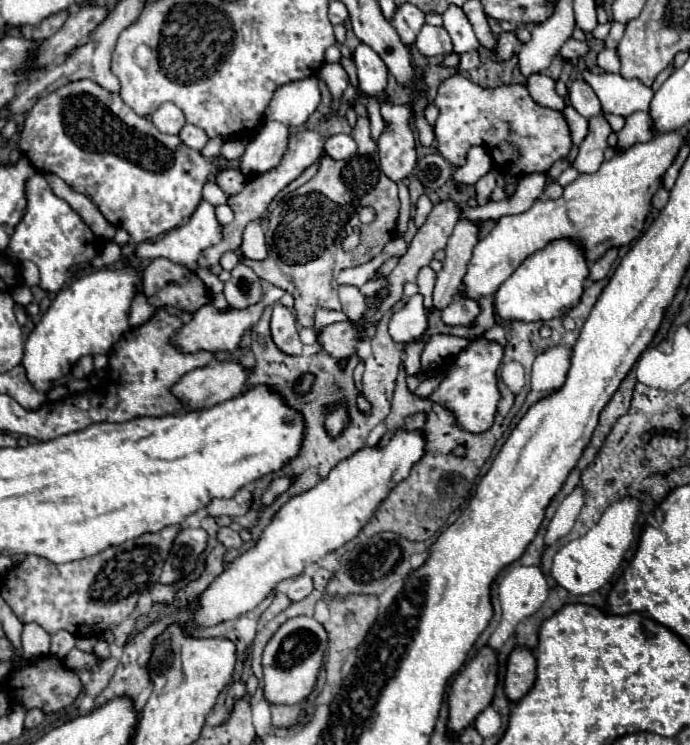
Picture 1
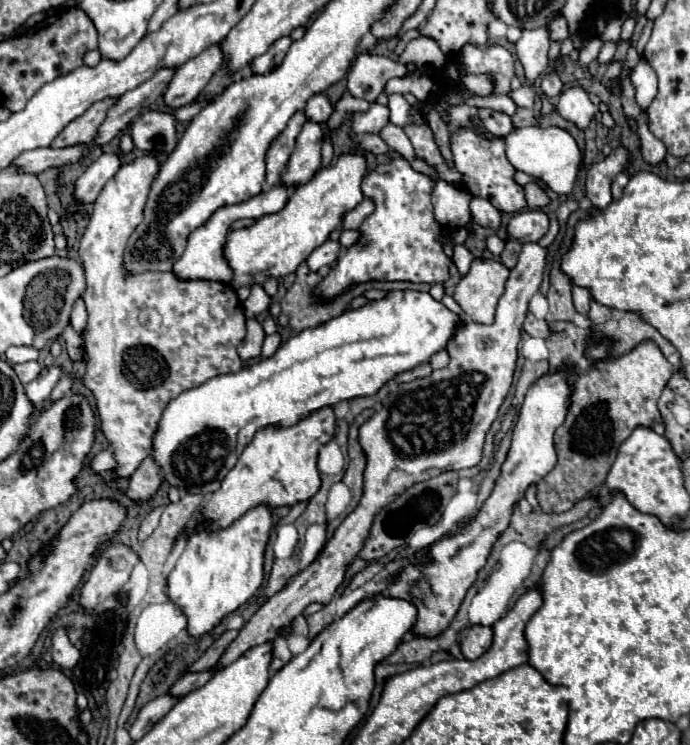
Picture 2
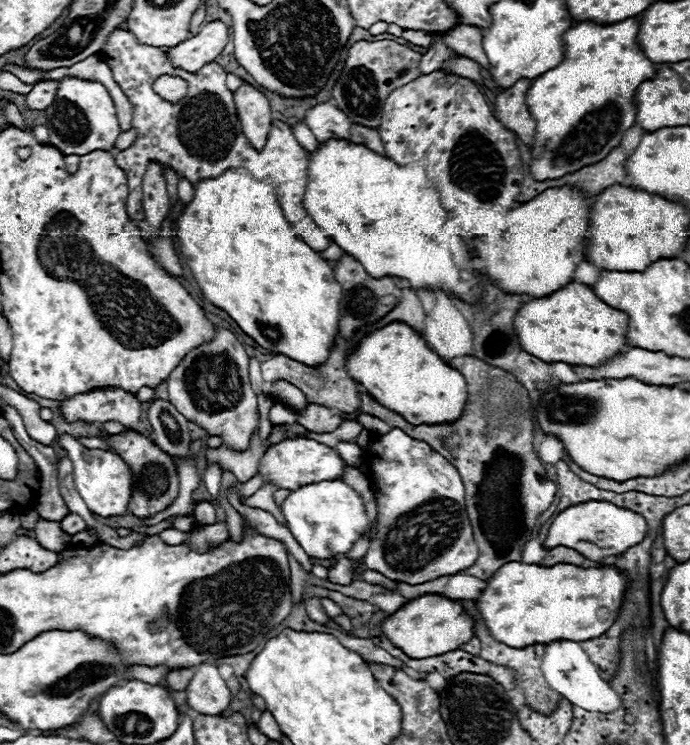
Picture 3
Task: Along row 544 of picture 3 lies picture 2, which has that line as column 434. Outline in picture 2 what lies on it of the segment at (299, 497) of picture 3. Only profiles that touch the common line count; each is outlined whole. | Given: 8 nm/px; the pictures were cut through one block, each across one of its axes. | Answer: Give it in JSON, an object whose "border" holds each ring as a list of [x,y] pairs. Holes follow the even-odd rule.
{"border":[[[406,290],[390,292],[382,300],[344,312],[316,328],[306,328],[282,344],[274,356],[260,358],[256,364],[244,366],[236,374],[214,376],[210,382],[204,382],[194,390],[186,390],[178,398],[170,400],[162,412],[158,430],[154,432],[152,458],[158,462],[162,476],[170,486],[184,488],[190,494],[212,494],[220,488],[220,482],[234,468],[238,456],[260,428],[268,424],[294,426],[324,406],[334,406],[356,396],[376,394],[400,372],[412,370],[414,366],[428,362],[432,354],[444,350],[448,340],[454,336],[456,326],[458,316],[442,302],[436,302],[428,292]]]}

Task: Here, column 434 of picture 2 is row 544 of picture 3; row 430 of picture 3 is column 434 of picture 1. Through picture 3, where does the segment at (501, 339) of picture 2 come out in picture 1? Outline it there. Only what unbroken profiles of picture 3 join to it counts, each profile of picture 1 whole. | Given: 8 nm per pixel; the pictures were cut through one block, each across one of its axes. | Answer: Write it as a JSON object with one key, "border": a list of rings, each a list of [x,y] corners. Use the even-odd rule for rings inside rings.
{"border":[[[484,336],[474,338],[448,366],[442,382],[428,396],[428,400],[452,412],[456,416],[456,426],[462,430],[468,430],[472,434],[490,430],[490,426],[494,424],[494,414],[496,414],[498,400],[500,400],[496,370],[502,362],[502,356],[504,356],[504,348],[498,342],[490,342]]]}

